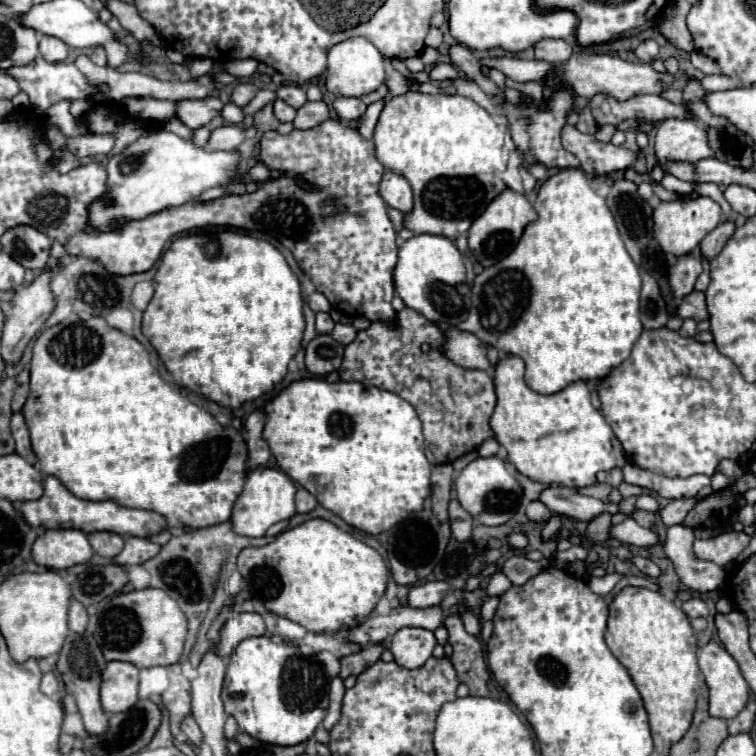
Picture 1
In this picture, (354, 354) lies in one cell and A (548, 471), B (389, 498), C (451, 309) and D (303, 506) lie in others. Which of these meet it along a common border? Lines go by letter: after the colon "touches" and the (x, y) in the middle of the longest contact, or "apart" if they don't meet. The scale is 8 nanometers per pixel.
A: touches (495, 404)
B: touches (393, 393)
C: touches (420, 313)
D: apart

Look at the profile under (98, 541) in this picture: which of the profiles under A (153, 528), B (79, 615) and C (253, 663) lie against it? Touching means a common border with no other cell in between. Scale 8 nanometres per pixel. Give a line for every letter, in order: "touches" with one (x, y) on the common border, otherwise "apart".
A: touches (107, 531)
B: apart
C: apart

